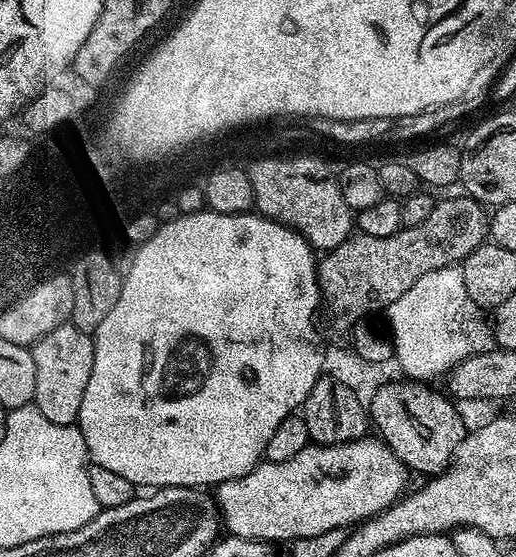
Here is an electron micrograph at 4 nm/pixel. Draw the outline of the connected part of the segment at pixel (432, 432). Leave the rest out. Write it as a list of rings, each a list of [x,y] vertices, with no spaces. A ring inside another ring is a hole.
[[[399,378],[396,384],[383,384],[371,396],[369,400],[369,420],[377,431],[378,439],[393,450],[393,454],[412,473],[427,472],[426,474],[438,474],[451,463],[457,446],[461,446],[465,435],[463,428],[463,416],[458,412],[456,405],[446,395],[434,392],[426,383],[412,382],[407,378]]]

